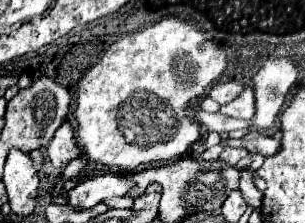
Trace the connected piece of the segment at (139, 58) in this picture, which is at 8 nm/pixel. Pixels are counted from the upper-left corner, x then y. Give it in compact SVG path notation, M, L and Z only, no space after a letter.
M165 17L141 31L129 33L119 41L111 43L101 61L91 67L79 81L77 89L77 135L75 143L81 149L81 157L71 161L57 182L51 201L54 202L60 189L68 181L78 176L89 161L115 165L133 173L139 165L151 161L173 161L185 155L185 151L201 137L199 125L189 117L191 103L207 93L207 89L219 81L225 71L227 57L213 45L199 27L179 17Z

